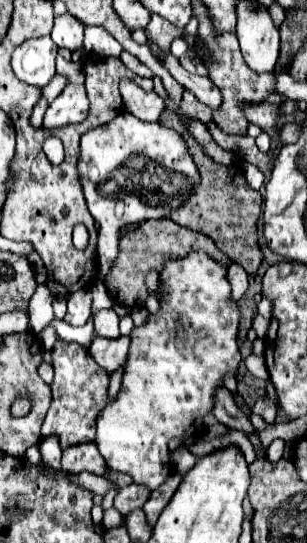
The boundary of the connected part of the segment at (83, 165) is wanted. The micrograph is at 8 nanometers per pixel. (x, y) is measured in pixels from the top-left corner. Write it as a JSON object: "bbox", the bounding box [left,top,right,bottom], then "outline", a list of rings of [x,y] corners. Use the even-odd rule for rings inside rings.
{"bbox":[78,112,198,282],"outline":[[[122,112],[106,126],[82,134],[78,176],[88,210],[100,224],[98,278],[102,282],[116,262],[120,230],[128,224],[146,222],[150,218],[166,218],[170,210],[176,210],[176,206],[186,200],[186,194],[198,182],[198,170],[182,138],[158,122],[142,122],[128,112]],[[176,178],[182,178],[184,182],[178,190]]]}

